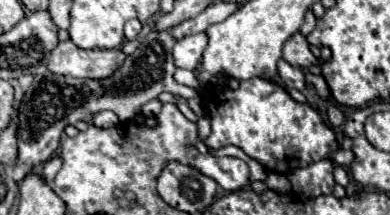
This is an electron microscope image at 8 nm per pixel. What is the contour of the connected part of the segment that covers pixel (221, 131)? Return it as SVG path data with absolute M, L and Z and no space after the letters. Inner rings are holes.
M256 77L252 81L242 81L236 91L222 91L216 97L204 95L202 101L212 121L212 133L206 139L208 149L236 145L268 171L284 175L290 173L290 169L316 163L338 151L336 133L324 123L318 111L310 103L294 101L274 81Z

